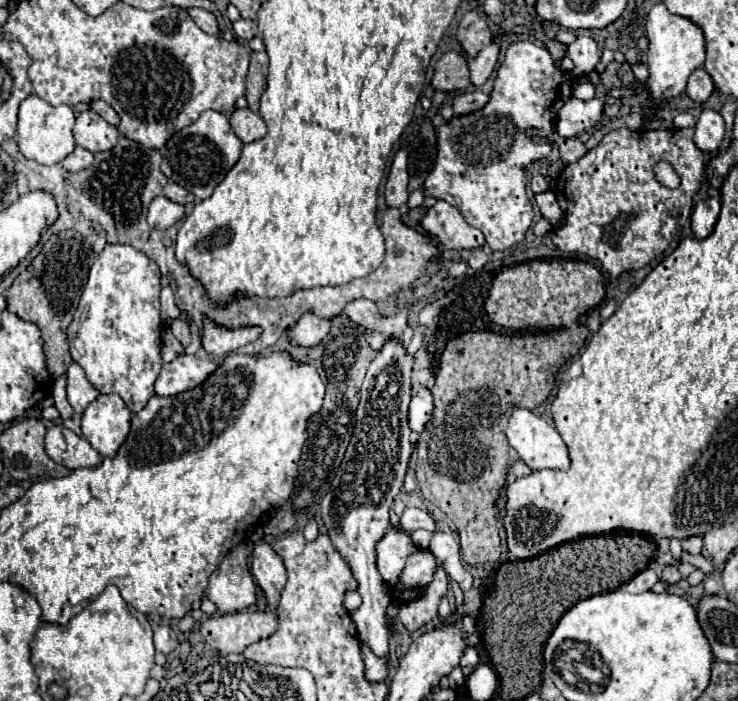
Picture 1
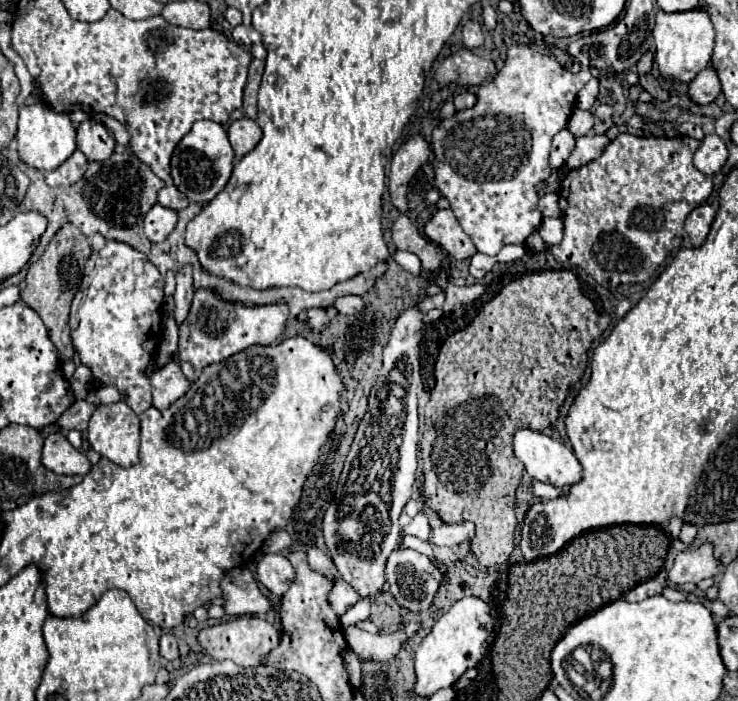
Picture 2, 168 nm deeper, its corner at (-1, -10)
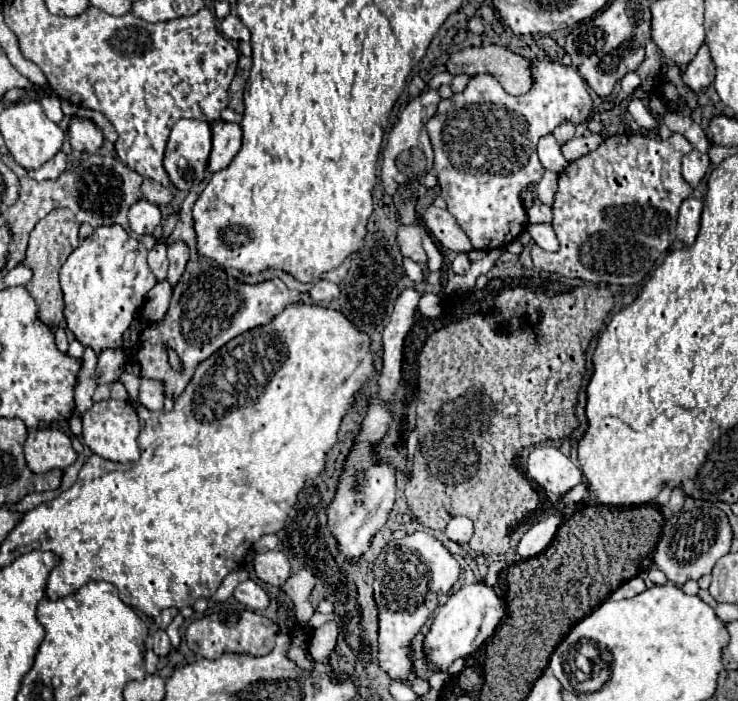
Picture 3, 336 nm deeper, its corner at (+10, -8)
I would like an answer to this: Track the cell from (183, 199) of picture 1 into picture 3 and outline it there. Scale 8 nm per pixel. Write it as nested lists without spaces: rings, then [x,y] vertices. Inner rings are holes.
[[[144,178],[144,184],[140,186],[140,190],[142,190],[142,194],[144,194],[144,198],[146,198],[148,202],[158,204],[158,206],[168,204],[168,202],[172,200],[170,188],[164,188],[162,184],[158,184],[158,182],[154,182],[154,180],[148,180],[148,178]]]

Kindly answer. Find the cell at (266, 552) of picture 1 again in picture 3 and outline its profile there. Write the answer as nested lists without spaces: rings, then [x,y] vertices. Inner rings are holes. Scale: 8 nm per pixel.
[[[280,550],[256,554],[254,570],[262,582],[272,586],[282,586],[290,578],[290,562]]]

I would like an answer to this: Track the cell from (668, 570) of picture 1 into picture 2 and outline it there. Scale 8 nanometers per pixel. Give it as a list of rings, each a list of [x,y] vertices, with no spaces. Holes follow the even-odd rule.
[[[703,544],[697,550],[687,548],[685,552],[679,552],[675,556],[675,564],[669,570],[669,582],[675,586],[685,582],[697,584],[703,578],[713,578],[719,568],[721,564],[713,558],[713,550],[709,544]]]

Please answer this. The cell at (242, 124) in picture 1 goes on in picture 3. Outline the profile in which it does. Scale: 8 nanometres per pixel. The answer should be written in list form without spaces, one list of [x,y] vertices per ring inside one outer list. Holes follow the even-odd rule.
[[[218,120],[212,124],[212,152],[208,158],[208,170],[224,170],[242,146],[242,130],[238,124]]]

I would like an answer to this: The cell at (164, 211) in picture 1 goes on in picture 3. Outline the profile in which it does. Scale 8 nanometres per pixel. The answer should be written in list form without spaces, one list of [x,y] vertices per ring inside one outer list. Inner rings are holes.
[[[140,198],[128,212],[128,220],[130,220],[130,228],[136,234],[152,234],[156,230],[156,226],[162,222],[162,214],[160,208],[152,202],[148,202],[146,198]]]

